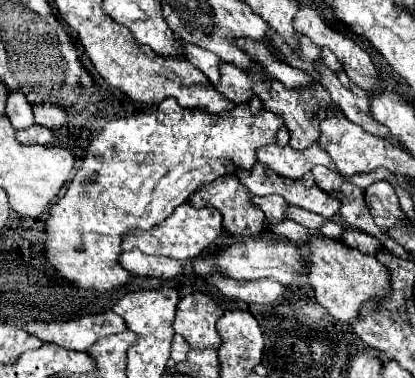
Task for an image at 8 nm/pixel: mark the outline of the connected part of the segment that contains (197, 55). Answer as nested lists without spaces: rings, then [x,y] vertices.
[[[182,43],[182,51],[186,53],[186,59],[190,63],[194,63],[212,83],[218,83],[220,79],[220,57],[216,57],[214,53],[208,53],[206,49],[192,45],[192,43]]]

